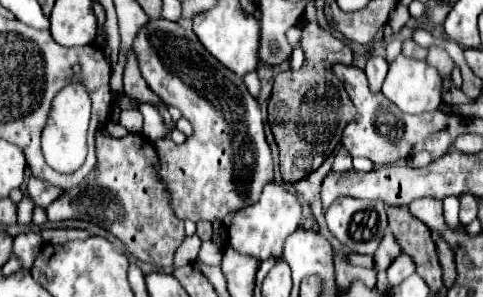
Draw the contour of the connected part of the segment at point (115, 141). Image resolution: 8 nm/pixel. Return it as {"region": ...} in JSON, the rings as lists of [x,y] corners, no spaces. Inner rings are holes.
{"region":[[[100,130],[96,134],[96,170],[84,180],[84,186],[76,186],[68,194],[62,194],[46,208],[50,222],[66,218],[80,218],[112,232],[120,238],[128,250],[142,262],[156,268],[172,268],[174,252],[186,238],[184,222],[174,214],[168,188],[160,178],[160,158],[154,144],[142,134],[126,134],[124,138],[112,138]]]}

